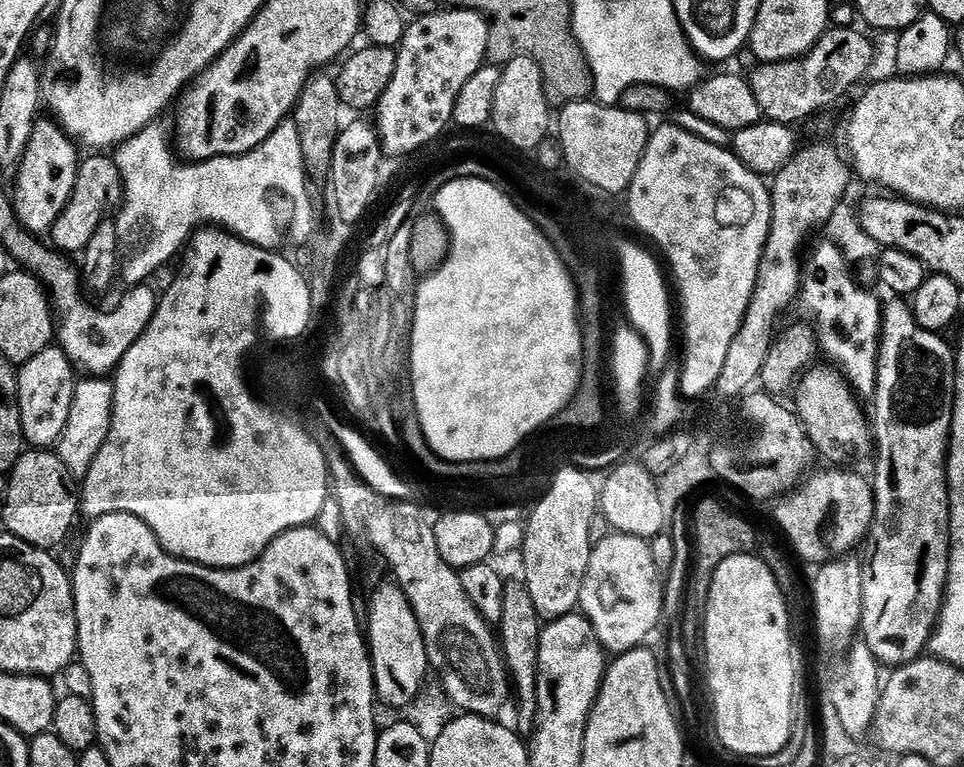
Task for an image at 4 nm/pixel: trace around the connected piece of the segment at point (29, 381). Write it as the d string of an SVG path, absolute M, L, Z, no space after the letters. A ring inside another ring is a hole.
M59 346L36 354L19 369L18 404L21 410L25 441L35 449L46 450L62 439L71 418L78 383L77 367L69 354Z

